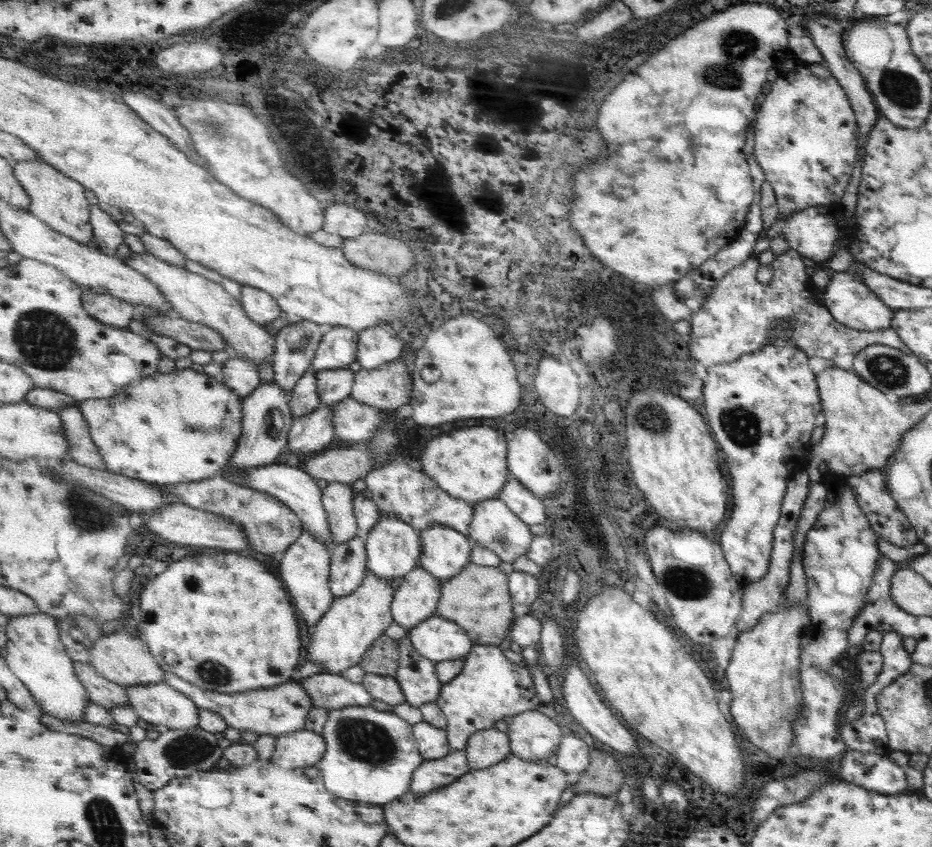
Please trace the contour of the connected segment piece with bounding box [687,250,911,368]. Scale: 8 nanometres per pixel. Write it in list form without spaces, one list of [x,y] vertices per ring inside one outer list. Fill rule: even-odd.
[[[785,250],[779,254],[771,264],[771,280],[769,284],[759,284],[755,280],[757,268],[761,264],[757,258],[749,258],[747,262],[729,270],[707,296],[707,300],[691,310],[691,334],[689,334],[689,354],[695,360],[701,360],[703,366],[713,364],[727,364],[737,360],[741,354],[751,354],[765,346],[771,346],[779,336],[785,334],[789,342],[793,342],[807,358],[833,358],[843,354],[857,354],[859,350],[881,344],[891,346],[909,354],[911,350],[899,340],[899,336],[885,328],[885,330],[851,330],[841,324],[829,314],[827,306],[815,298],[819,292],[817,286],[811,282],[807,274],[807,262],[795,250]]]

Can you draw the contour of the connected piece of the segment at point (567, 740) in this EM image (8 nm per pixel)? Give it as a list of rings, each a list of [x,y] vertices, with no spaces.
[[[575,736],[561,738],[561,750],[553,760],[565,774],[579,776],[589,766],[589,748]]]

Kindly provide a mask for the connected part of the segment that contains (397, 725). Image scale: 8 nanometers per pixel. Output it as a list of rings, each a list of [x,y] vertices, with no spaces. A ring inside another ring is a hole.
[[[371,706],[329,712],[323,736],[327,752],[315,768],[323,774],[329,792],[349,802],[387,806],[411,790],[413,776],[425,762],[413,726],[393,712],[377,712]]]

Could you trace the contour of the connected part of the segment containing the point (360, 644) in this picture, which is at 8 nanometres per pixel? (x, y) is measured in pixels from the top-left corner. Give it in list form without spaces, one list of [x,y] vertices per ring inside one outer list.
[[[369,572],[365,584],[357,594],[347,598],[335,598],[331,610],[321,618],[321,622],[309,632],[309,646],[307,646],[307,662],[319,666],[321,674],[341,676],[347,668],[361,666],[365,654],[373,648],[373,644],[383,636],[383,632],[397,622],[393,616],[393,602],[395,602],[393,588],[389,582],[377,578]]]

